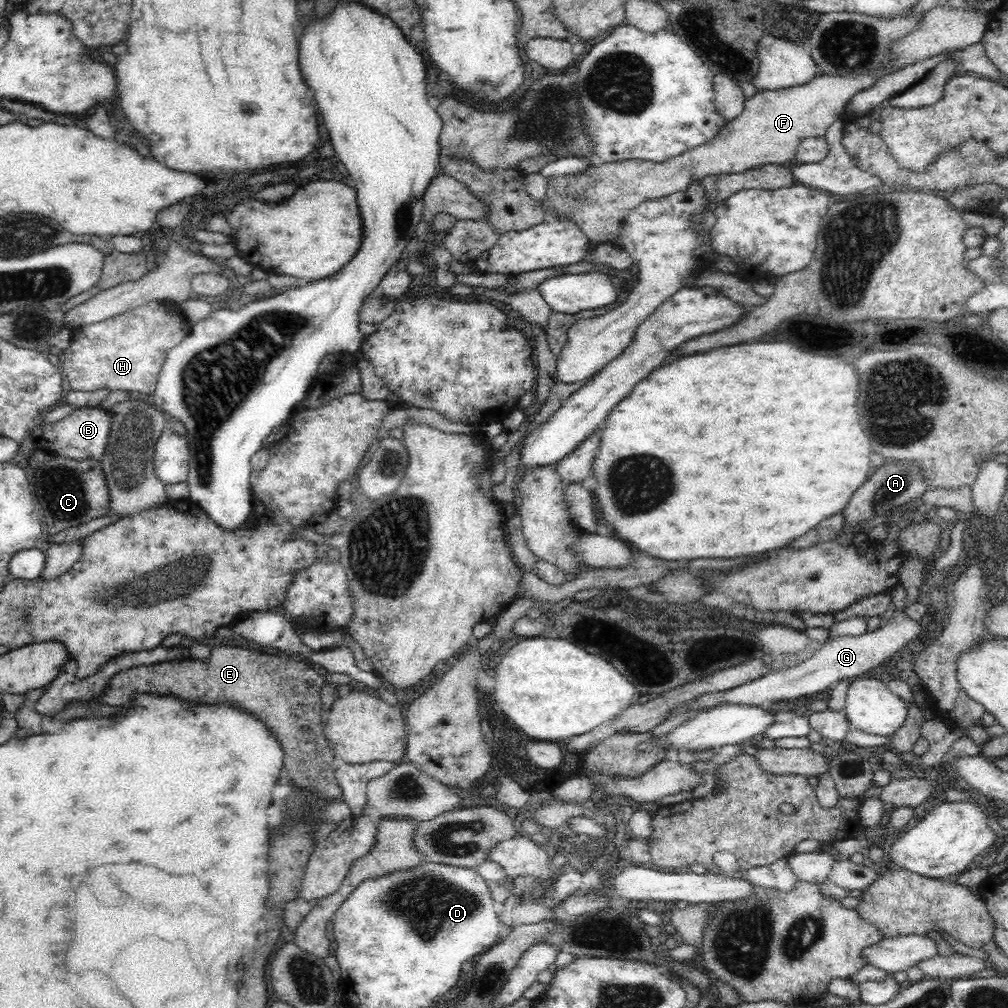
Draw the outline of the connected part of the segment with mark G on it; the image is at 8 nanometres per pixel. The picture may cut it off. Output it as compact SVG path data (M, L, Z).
M896 584L890 591L891 600L894 602L894 616L890 622L882 628L878 627L876 632L868 631L860 636L843 635L835 636L824 644L817 646L815 653L792 669L776 670L772 674L766 674L754 682L747 682L742 686L728 690L722 694L706 694L698 698L696 702L690 703L682 711L692 710L692 708L712 708L720 705L754 705L762 706L768 700L794 700L800 698L802 694L806 696L827 690L830 684L838 683L839 680L855 679L870 668L883 664L894 652L899 652L906 642L916 640L926 634L926 628L922 628L918 621L910 620L904 613L904 590L900 584Z

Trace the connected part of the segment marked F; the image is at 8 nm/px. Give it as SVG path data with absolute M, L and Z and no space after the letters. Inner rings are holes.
M882 71L862 75L858 78L830 77L818 74L814 79L800 86L791 86L778 90L762 90L747 97L742 114L725 124L725 127L711 141L705 142L692 150L687 150L666 162L650 162L628 159L627 161L607 162L603 165L592 165L576 172L552 176L547 180L546 194L543 199L536 200L546 216L546 221L571 219L588 237L588 246L602 243L618 243L621 228L631 210L638 205L649 205L666 198L671 194L688 188L696 178L704 178L712 174L736 174L762 165L782 165L795 158L798 145L807 138L829 135L828 127L836 120L844 119L847 101L866 88L870 88L878 78L886 76Z

